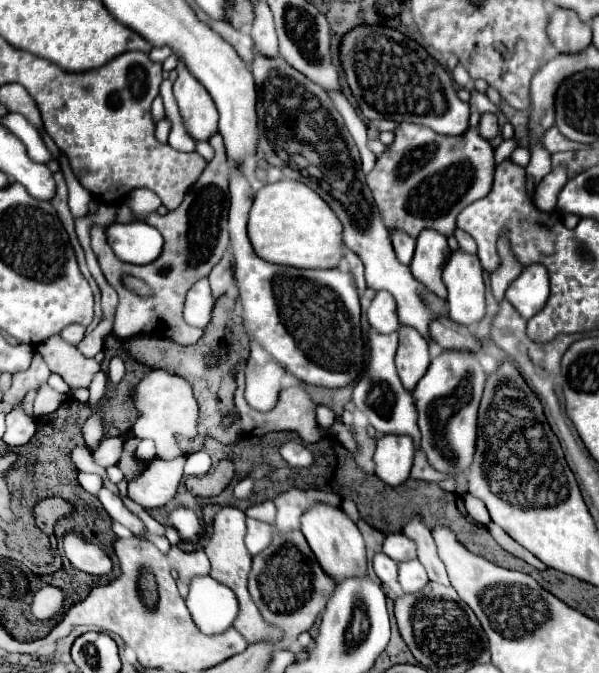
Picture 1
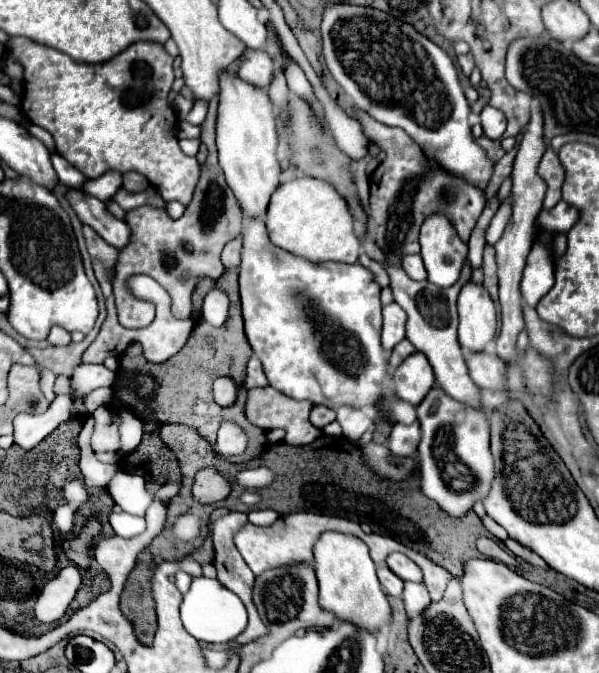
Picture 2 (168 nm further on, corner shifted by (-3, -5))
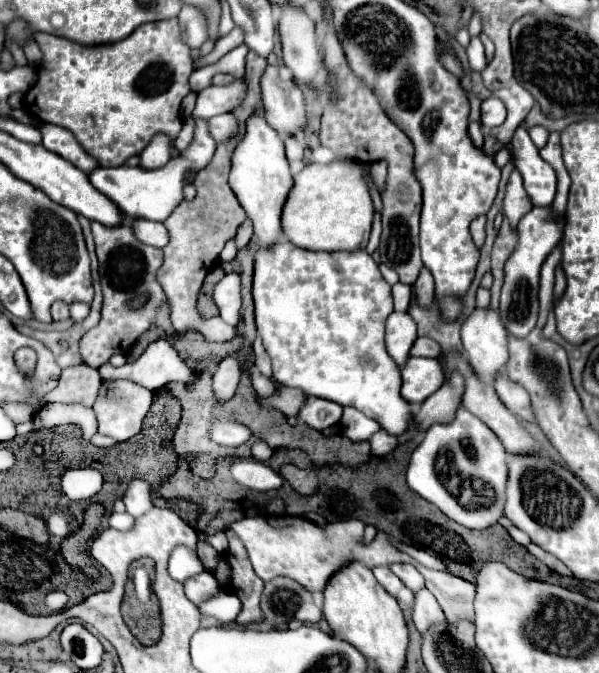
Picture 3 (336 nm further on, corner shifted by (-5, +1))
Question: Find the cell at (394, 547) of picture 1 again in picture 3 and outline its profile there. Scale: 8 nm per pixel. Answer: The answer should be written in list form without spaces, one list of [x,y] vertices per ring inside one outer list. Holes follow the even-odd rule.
[[[392,564],[390,570],[392,570],[412,592],[416,592],[416,590],[420,590],[420,588],[424,586],[422,574],[420,574],[412,564]]]

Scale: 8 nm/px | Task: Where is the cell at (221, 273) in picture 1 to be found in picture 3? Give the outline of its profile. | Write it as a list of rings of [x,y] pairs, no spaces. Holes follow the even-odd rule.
[[[246,218],[244,222],[242,222],[242,226],[238,228],[238,234],[236,234],[236,248],[238,250],[242,250],[248,242],[250,242],[250,238],[252,238],[252,222]]]

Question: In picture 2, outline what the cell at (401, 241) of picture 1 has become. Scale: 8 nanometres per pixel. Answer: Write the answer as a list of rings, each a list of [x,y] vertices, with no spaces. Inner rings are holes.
[[[414,254],[414,256],[406,256],[402,268],[404,268],[404,272],[406,272],[412,280],[426,280],[426,270],[424,270],[422,258],[420,258],[418,254]]]

